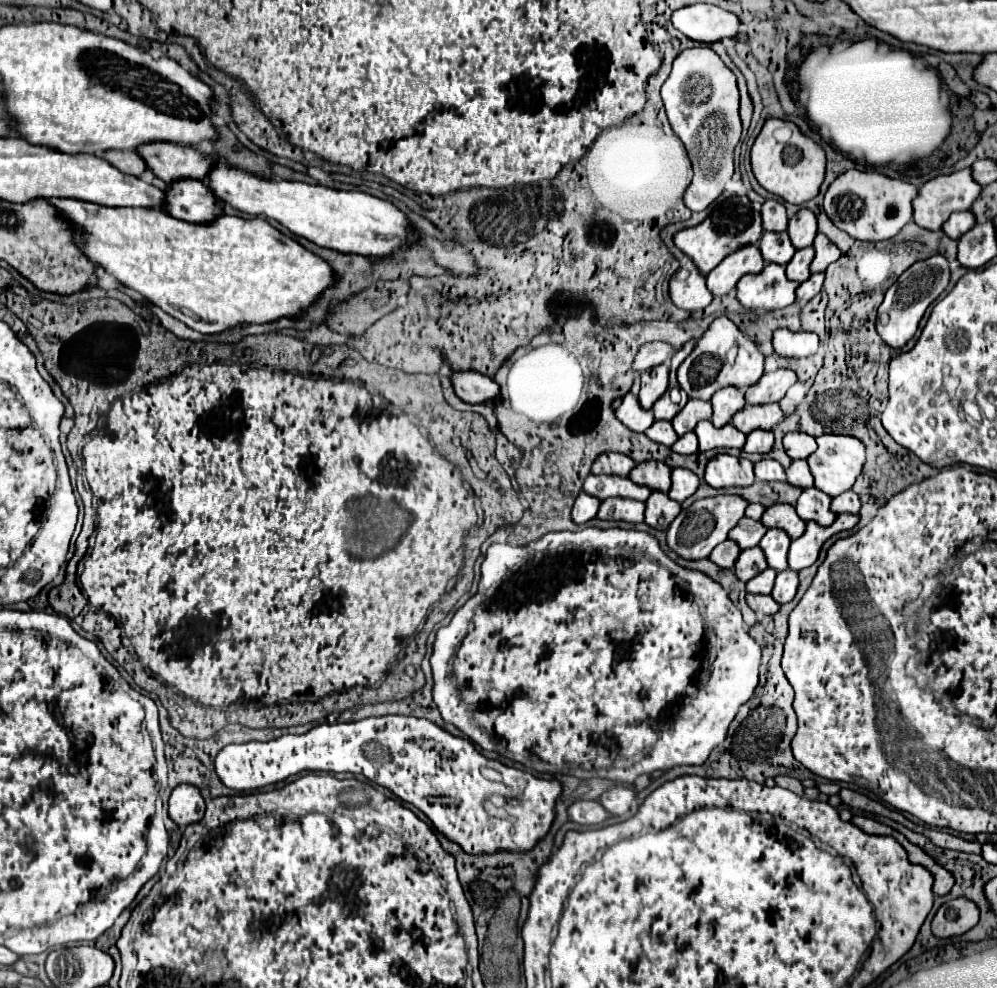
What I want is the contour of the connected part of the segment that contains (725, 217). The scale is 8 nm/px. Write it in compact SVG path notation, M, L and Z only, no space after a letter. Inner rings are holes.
M744 196L744 198L728 198L728 200L722 200L718 202L710 216L694 226L694 228L688 228L688 230L680 230L676 236L674 236L674 244L684 252L688 254L694 264L700 268L702 274L708 274L712 268L716 268L728 254L736 252L738 248L742 246L750 246L750 244L756 244L762 236L762 220L760 220L760 214L754 212L750 208L750 200Z

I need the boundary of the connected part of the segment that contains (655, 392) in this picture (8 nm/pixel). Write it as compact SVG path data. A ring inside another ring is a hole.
M656 366L650 368L642 374L642 382L640 382L640 392L638 392L638 402L644 410L650 410L654 406L654 402L666 392L668 388L668 366Z

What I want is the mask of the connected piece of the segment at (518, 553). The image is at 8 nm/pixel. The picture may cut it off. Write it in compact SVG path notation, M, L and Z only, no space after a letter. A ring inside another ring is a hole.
M586 528L580 532L552 532L542 536L536 542L526 546L508 546L508 544L492 544L482 562L482 580L478 586L478 594L472 596L452 618L452 622L438 630L434 642L434 654L430 658L434 672L434 702L440 708L444 722L460 728L472 742L480 744L482 750L498 752L510 760L526 764L530 758L538 758L552 768L572 774L570 770L600 770L610 768L612 774L620 774L622 780L634 782L642 774L650 774L654 770L670 770L682 764L704 764L710 752L724 742L728 734L728 726L734 720L740 704L744 704L758 686L758 666L760 666L760 646L750 638L744 628L742 614L728 598L724 588L708 578L702 572L684 570L674 564L658 546L658 540L646 532L636 530L598 530ZM704 630L712 630L716 640L724 640L722 646L712 646L716 654L724 654L724 658L710 660L708 666L702 664L702 636ZM676 704L680 708L672 710Z

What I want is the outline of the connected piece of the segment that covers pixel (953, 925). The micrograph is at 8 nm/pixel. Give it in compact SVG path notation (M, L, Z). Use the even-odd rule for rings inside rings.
M954 898L940 906L932 920L932 932L938 938L950 938L968 932L980 920L980 910L968 898Z

